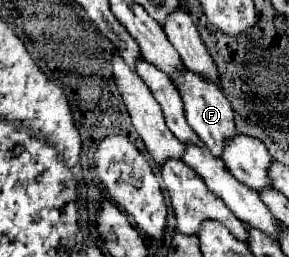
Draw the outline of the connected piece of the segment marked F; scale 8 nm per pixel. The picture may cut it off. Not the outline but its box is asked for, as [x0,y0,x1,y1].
[172,66,234,156]

